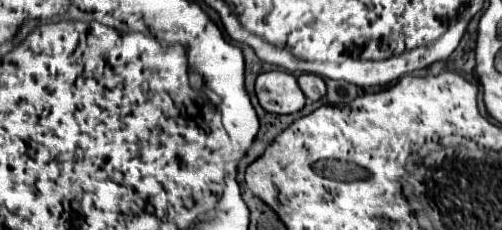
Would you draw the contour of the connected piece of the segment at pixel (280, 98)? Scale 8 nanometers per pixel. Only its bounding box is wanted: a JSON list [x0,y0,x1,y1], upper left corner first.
[255,70,305,114]

